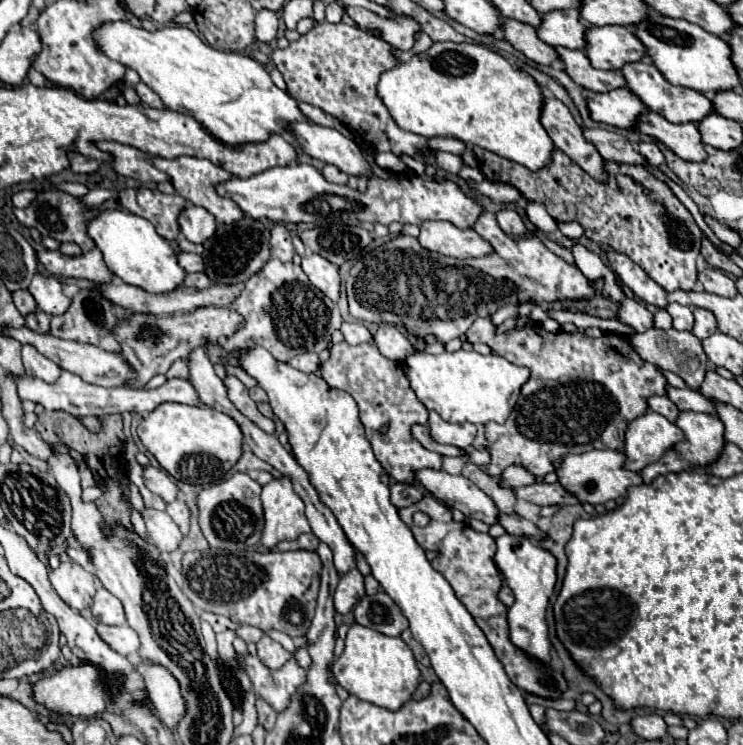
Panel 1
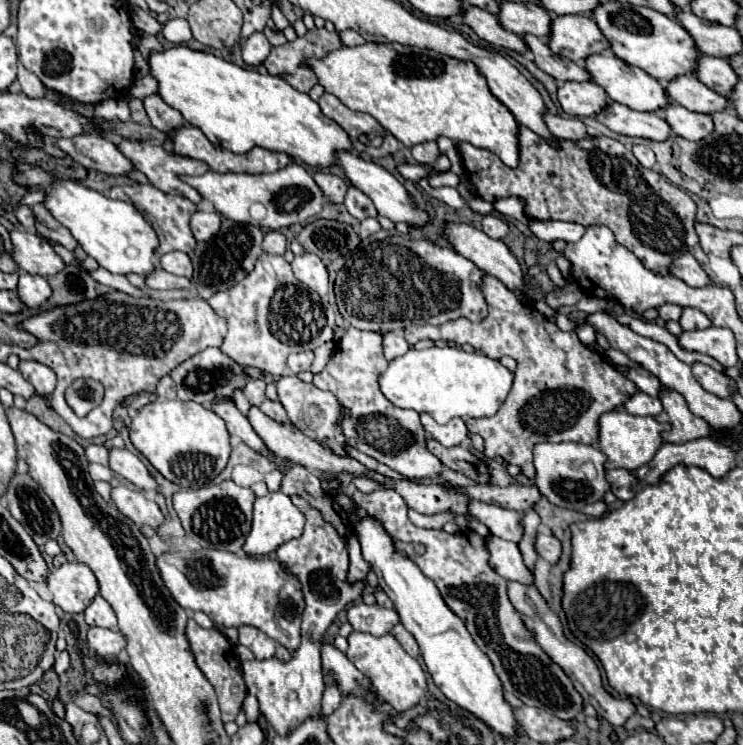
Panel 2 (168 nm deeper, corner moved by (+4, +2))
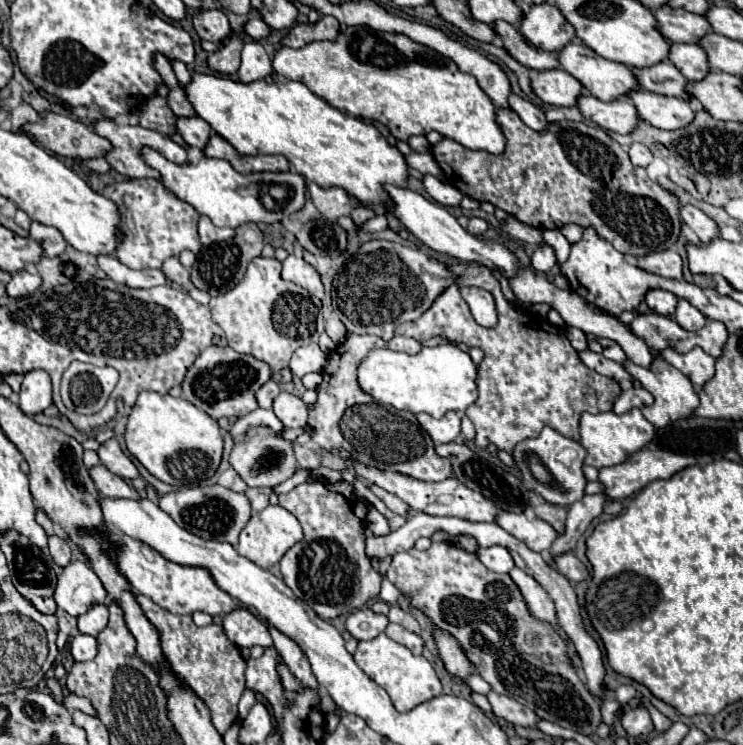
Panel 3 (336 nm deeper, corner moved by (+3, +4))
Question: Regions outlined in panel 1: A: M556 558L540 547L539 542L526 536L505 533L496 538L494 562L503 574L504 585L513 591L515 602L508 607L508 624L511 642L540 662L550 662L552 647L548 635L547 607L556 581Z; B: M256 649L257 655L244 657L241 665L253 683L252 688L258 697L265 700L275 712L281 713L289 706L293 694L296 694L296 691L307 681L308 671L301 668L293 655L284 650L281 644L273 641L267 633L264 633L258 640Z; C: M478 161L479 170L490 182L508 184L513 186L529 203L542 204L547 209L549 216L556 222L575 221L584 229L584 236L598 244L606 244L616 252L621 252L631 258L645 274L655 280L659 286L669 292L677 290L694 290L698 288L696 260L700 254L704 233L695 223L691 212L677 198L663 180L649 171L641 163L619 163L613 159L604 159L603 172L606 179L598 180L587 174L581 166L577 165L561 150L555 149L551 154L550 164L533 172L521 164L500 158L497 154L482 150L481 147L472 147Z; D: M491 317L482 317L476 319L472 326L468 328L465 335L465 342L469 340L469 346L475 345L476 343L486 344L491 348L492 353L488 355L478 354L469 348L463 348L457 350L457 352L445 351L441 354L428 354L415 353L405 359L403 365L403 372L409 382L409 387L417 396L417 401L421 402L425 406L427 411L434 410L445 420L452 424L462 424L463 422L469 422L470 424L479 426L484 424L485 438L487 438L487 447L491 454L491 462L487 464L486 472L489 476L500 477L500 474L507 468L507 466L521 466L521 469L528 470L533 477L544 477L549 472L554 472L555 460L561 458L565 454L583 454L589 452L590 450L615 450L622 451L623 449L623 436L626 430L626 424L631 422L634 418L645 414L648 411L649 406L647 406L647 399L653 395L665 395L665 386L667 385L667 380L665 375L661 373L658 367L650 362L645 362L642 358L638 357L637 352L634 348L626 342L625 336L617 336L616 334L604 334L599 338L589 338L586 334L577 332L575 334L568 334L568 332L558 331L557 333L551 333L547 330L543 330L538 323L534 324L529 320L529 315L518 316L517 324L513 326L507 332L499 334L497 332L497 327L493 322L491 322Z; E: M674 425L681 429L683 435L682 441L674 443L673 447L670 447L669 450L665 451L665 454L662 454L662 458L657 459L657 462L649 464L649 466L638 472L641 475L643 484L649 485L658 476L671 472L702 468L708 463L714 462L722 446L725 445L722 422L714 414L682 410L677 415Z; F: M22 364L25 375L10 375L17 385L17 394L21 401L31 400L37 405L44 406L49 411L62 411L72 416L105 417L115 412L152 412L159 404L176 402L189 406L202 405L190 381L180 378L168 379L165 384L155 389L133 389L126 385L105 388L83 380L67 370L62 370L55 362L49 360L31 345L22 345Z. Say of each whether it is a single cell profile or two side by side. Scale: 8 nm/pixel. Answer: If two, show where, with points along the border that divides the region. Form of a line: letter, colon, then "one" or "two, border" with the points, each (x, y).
A: one
B: two, border (257, 654), (258, 659), (271, 669), (280, 667), (292, 655)
C: one
D: two, border (492, 353), (525, 366), (529, 375), (506, 419), (501, 422), (491, 420), (484, 425)
E: one
F: two, border (62, 370), (58, 378), (52, 382), (44, 381), (39, 377), (25, 375)

